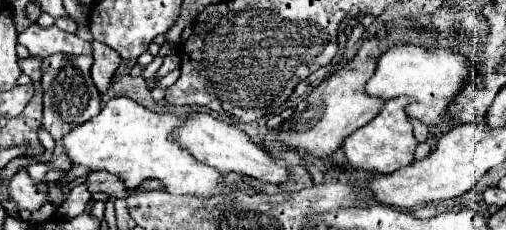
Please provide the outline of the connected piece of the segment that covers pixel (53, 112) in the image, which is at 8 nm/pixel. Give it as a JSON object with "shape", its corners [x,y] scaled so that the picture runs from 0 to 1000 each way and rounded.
{"shape":[[[105,235],[85,252],[81,270],[81,374],[85,374],[85,557],[109,600],[113,643],[105,670],[105,713],[121,722],[125,704],[136,704],[136,687],[125,670],[121,600],[132,583],[132,565],[144,565],[148,548],[160,548],[164,530],[180,522],[196,496],[196,391],[188,383],[180,348],[180,278],[184,243],[125,243]]]}

